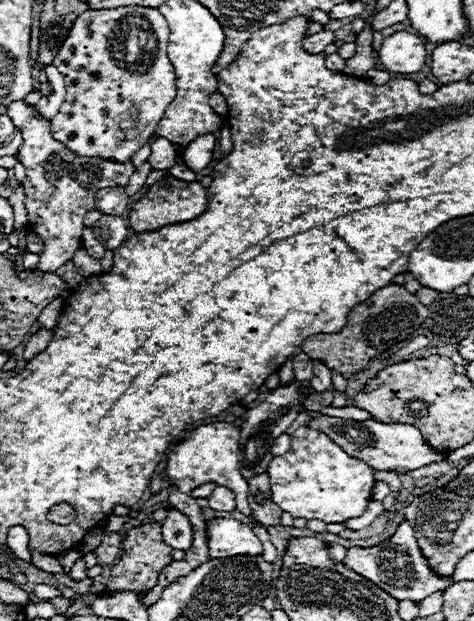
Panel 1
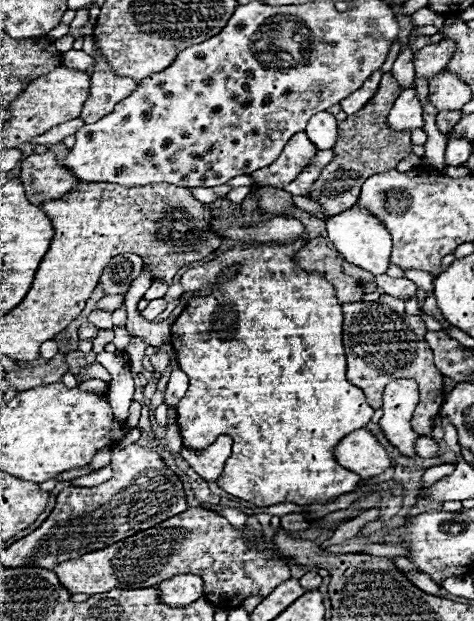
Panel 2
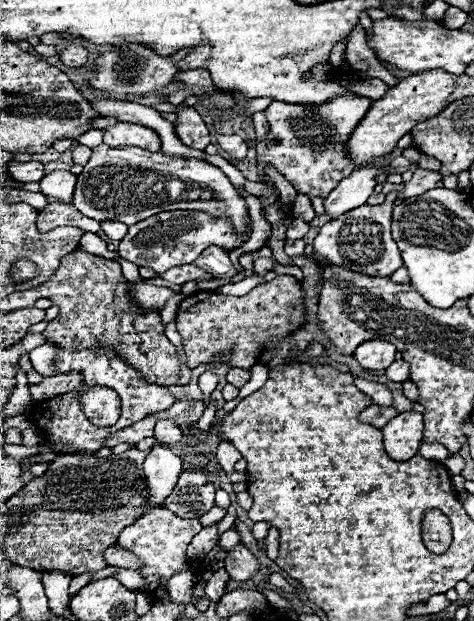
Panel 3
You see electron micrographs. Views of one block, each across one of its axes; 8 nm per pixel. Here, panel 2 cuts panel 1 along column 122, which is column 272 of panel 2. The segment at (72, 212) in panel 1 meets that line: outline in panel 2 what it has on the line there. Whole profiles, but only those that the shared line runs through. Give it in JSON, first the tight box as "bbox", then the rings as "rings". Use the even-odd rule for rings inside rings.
{"bbox":[252,132,316,188],"rings":[[[304,132],[294,134],[294,138],[284,146],[278,160],[252,174],[254,184],[282,188],[286,182],[292,182],[314,156],[316,156],[316,146],[310,142],[310,138]]]}

